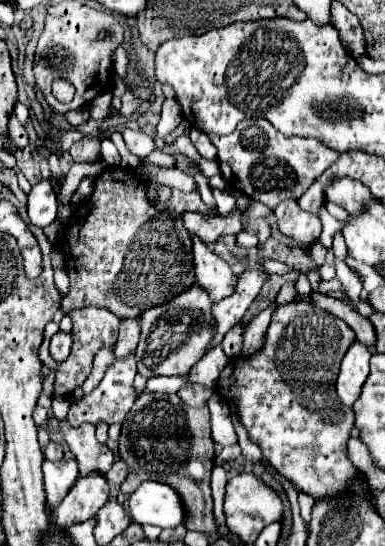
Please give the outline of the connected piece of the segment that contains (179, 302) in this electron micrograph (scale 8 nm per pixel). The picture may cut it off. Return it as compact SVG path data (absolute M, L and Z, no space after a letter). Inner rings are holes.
M192 287L192 291L184 291L184 295L178 295L176 299L172 299L172 303L144 311L144 315L138 317L140 327L142 327L140 343L138 343L138 349L136 349L138 373L144 379L158 377L158 375L184 375L186 377L188 371L192 369L192 365L196 363L196 359L202 359L202 355L206 353L204 347L208 347L208 339L212 339L210 307L212 307L212 301L208 299L208 295L204 295L204 291L200 291L200 287Z

